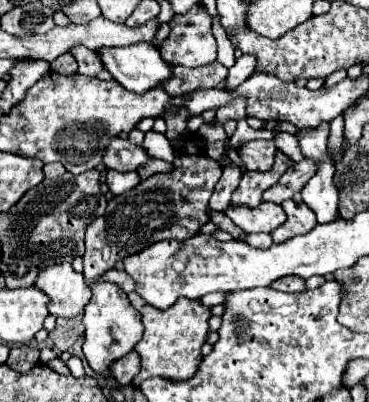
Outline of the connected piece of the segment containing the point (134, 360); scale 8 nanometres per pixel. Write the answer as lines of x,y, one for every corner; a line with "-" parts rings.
132,350
130,354
126,354
124,358
120,358
118,362
110,364
110,374
118,380
118,384
126,386
130,384
130,380
138,374
140,370
140,356

